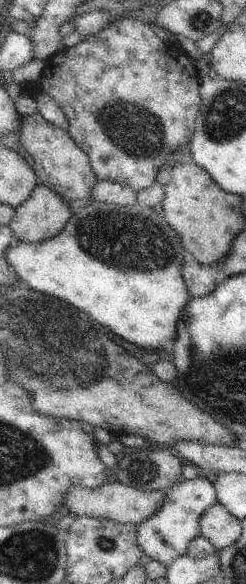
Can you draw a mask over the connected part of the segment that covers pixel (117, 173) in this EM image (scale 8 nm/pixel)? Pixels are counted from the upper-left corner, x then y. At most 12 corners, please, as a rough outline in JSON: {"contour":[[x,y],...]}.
{"contour":[[141,20],[36,86],[99,181],[138,194],[192,140],[196,64]]}

